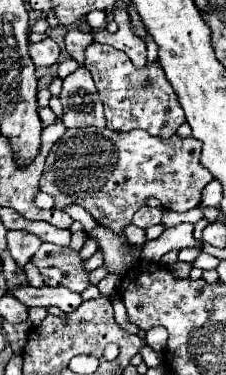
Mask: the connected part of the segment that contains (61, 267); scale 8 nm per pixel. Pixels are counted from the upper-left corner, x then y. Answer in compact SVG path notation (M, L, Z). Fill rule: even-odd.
M77 231L71 235L69 247L57 247L51 243L43 243L39 247L31 263L43 275L45 285L51 285L51 287L63 285L77 293L81 293L91 285L89 271L85 269L85 261L79 255L85 241L87 241L87 233Z

